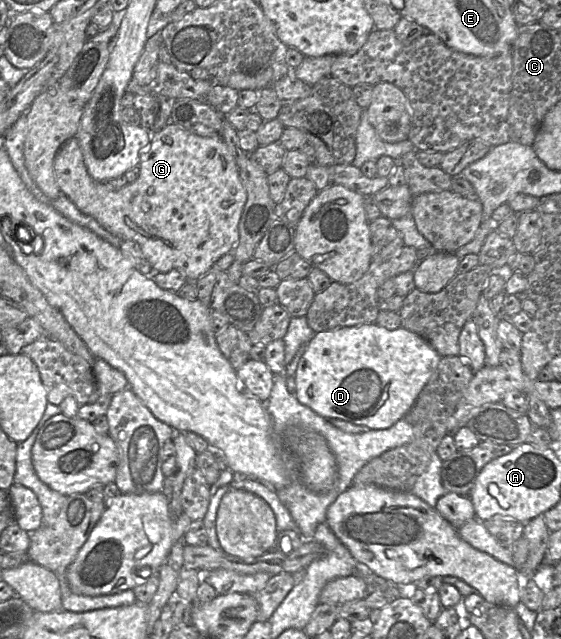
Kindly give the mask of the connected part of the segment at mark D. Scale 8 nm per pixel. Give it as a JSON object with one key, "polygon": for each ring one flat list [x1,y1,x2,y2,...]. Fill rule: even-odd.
{"polygon":[[376,323,362,324,353,327,342,327,331,331,318,332,312,340,305,346,305,351,301,356,294,375,296,383,297,400,312,409,315,413,328,420,341,420,354,425,366,426,369,429,387,429,402,419,415,404,420,392,427,384,432,374,436,370,441,356,437,351,419,335,404,328,388,330,380,327]]}

